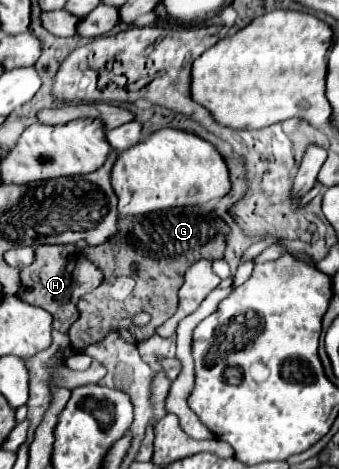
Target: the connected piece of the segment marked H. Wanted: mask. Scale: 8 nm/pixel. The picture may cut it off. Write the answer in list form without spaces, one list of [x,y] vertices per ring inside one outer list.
[[[40,245],[34,255],[34,263],[20,271],[20,291],[16,293],[18,299],[26,301],[26,287],[28,287],[28,303],[34,307],[42,307],[54,315],[52,327],[68,333],[70,325],[80,317],[76,303],[86,291],[92,291],[100,285],[102,273],[72,245]]]

